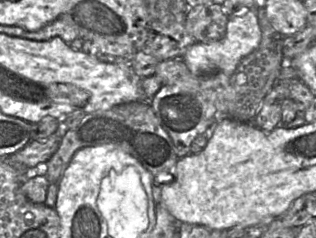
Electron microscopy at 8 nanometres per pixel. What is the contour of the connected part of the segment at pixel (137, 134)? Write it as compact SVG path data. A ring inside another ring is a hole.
M148 101L128 102L116 105L107 110L97 110L85 114L79 124L69 129L62 136L55 153L45 163L45 176L50 183L58 183L73 155L81 148L109 144L118 146L132 155L151 174L155 202L160 200L160 187L164 185L165 174L174 174L178 160L173 142L162 127Z

